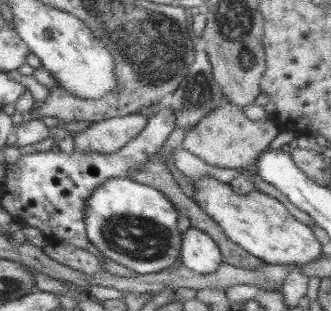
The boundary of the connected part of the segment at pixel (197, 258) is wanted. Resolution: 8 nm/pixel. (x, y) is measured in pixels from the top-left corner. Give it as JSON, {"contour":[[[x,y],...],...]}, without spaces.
{"contour":[[[195,227],[182,234],[180,258],[187,268],[201,274],[215,272],[223,263],[217,243]]]}

